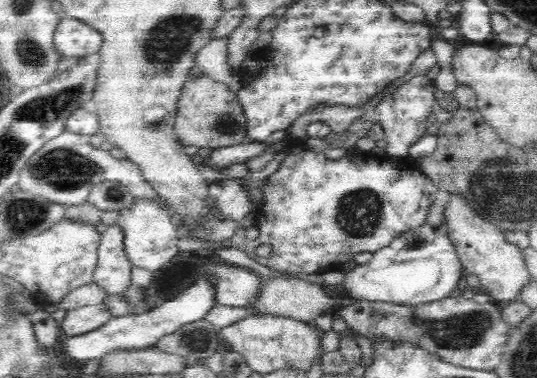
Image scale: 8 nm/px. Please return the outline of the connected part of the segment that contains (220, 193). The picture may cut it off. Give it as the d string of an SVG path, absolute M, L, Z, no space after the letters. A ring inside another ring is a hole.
M232 178L212 184L210 195L216 201L220 218L240 222L251 211L251 200L243 188L242 179Z

